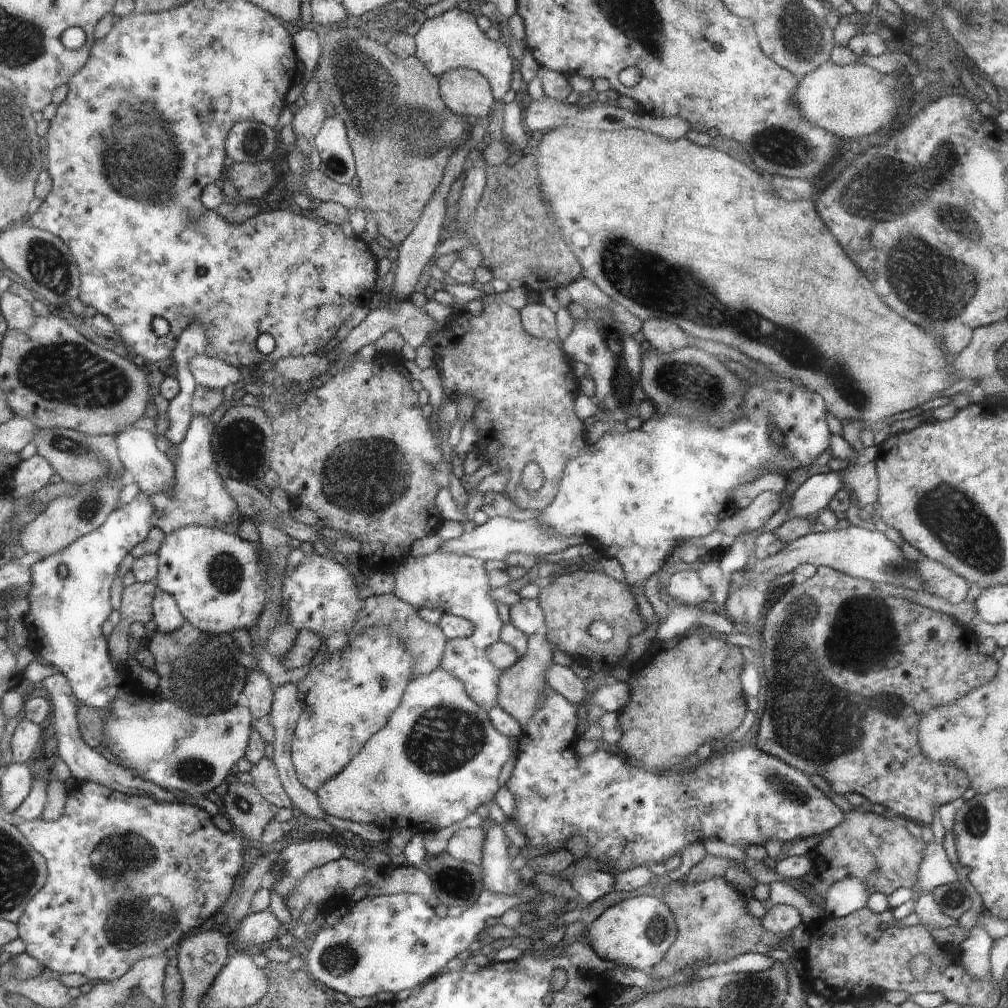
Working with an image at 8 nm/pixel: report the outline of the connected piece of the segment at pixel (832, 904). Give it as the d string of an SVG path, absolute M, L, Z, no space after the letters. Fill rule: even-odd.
M856 877L844 878L830 886L823 907L826 914L840 919L866 907L870 895L862 880Z

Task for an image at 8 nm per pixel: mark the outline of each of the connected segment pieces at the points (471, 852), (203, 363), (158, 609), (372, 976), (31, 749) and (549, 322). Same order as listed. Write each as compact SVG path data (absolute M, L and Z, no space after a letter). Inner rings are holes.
M481 827L463 828L454 832L447 842L448 854L459 861L482 866L482 848L486 831Z
M210 354L198 355L192 360L191 370L199 385L216 390L222 390L230 384L240 385L243 382L243 370Z
M159 586L153 607L155 608L155 622L158 626L158 632L174 634L174 632L184 628L187 618L182 614L174 594L162 590L162 587Z
M534 885L522 890L518 896L492 894L485 890L470 908L464 909L460 916L454 918L439 918L436 915L437 910L418 894L365 896L352 906L352 912L340 918L340 922L336 922L334 926L325 924L321 927L308 944L305 968L328 989L342 992L352 998L370 998L379 992L394 994L400 990L417 991L418 986L424 986L436 976L444 974L447 971L446 966L450 966L454 958L464 958L466 952L470 952L468 946L478 944L478 938L485 935L486 922L490 922L490 918L498 920L508 910L526 902L530 903L538 893L539 890Z
M24 718L16 728L12 739L14 763L28 764L32 758L39 756L44 743L42 732L44 732L43 725Z
M543 302L526 304L520 311L521 322L530 335L554 342L561 341L558 338L555 313L546 307Z

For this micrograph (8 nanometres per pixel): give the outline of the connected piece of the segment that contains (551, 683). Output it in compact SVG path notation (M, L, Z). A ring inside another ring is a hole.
M556 662L550 664L550 669L546 672L546 680L550 689L574 704L581 703L589 696L589 683L580 679L570 667L563 667Z

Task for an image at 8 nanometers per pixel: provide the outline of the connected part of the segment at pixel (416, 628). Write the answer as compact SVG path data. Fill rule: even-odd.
M394 593L385 595L371 595L367 597L362 605L362 612L358 614L358 620L354 622L359 632L366 628L390 628L406 646L406 650L412 654L414 658L414 668L412 668L412 676L410 680L416 680L418 676L428 676L433 670L440 666L445 644L446 636L442 634L442 630L438 625L424 621L418 611L412 608L410 604L402 602Z

